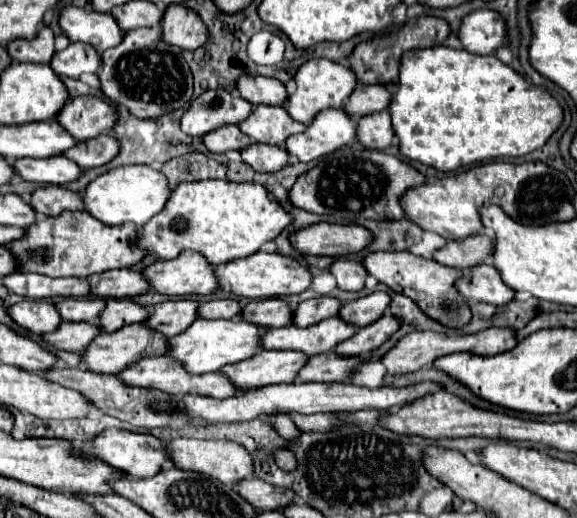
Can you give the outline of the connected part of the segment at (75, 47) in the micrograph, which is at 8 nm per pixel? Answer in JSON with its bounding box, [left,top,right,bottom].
[50,42,102,78]

